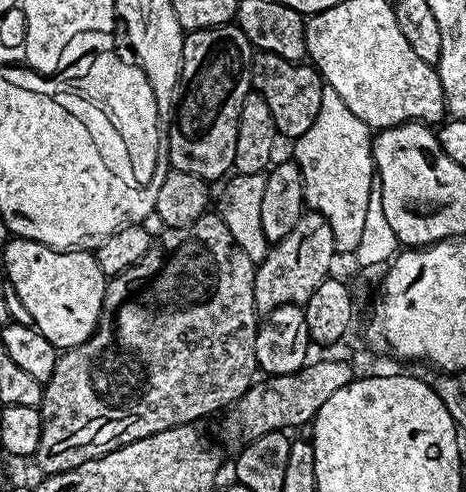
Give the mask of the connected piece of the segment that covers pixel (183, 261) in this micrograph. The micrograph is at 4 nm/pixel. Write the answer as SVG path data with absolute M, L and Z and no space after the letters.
M218 213L201 215L192 225L180 225L159 230L159 235L151 242L148 253L136 261L124 273L113 276L107 282L102 312L93 333L75 347L65 348L56 361L56 369L52 369L52 377L42 388L42 432L40 445L33 458L38 467L46 475L58 475L68 469L76 469L76 465L84 465L84 461L92 461L96 457L104 457L132 441L140 441L144 437L152 437L152 433L160 433L164 429L179 427L185 423L194 425L201 415L210 415L213 411L229 408L242 396L250 384L255 382L258 362L256 361L256 333L260 322L260 312L254 304L254 273L256 265L244 253L241 245L233 240L221 216Z

